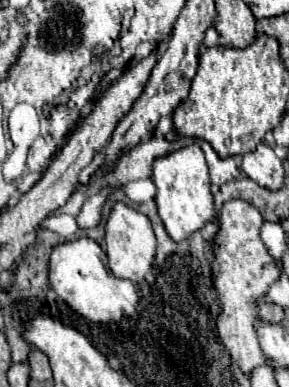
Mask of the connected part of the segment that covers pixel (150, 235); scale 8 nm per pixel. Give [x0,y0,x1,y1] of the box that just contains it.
[106,204,156,284]

